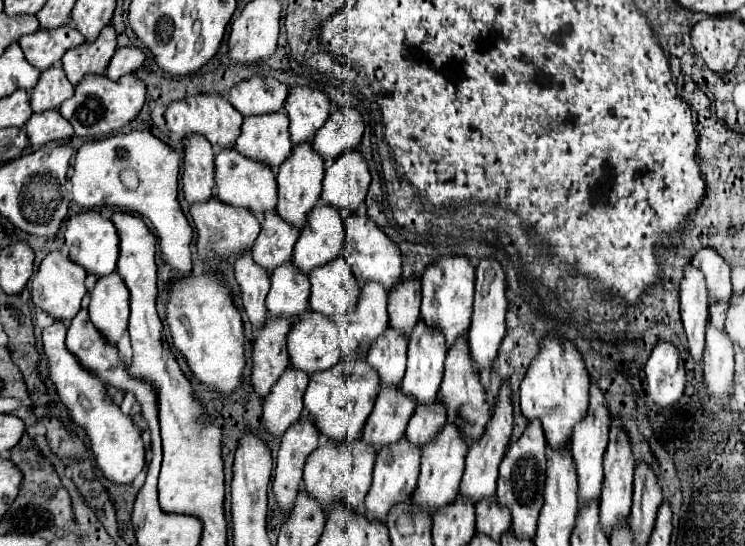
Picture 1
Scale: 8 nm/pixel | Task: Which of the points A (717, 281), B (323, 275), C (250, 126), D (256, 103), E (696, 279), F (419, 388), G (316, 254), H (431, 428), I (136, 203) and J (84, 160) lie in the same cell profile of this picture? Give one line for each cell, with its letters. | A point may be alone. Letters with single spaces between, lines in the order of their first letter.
A
B
C
D
E
F
G
H
I J

